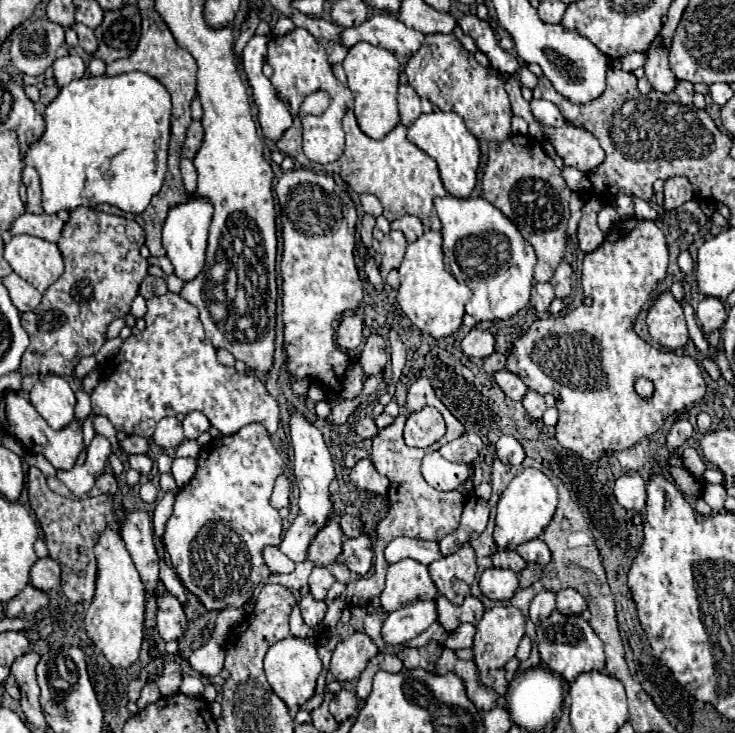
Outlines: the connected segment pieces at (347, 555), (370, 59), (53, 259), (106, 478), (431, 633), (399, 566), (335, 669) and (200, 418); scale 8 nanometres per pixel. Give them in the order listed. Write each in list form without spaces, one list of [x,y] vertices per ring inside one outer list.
[[[366,535],[346,539],[342,545],[342,561],[352,573],[358,573],[364,577],[372,567],[372,557],[374,557],[372,543]]]
[[[356,43],[354,47],[350,47],[342,65],[348,77],[348,87],[356,99],[354,115],[358,119],[360,129],[372,139],[384,139],[400,123],[396,103],[398,73],[400,73],[398,59],[388,49],[374,47],[370,43]]]
[[[32,235],[12,237],[4,247],[4,259],[16,275],[34,285],[40,293],[44,293],[64,271],[56,243],[48,243]]]
[[[104,473],[98,481],[96,481],[96,485],[92,487],[92,491],[88,493],[90,497],[94,497],[94,495],[100,495],[100,493],[116,493],[116,489],[118,489],[118,485],[116,485],[116,477],[114,475],[110,475],[110,473]]]
[[[436,621],[430,629],[426,629],[422,635],[418,635],[416,639],[412,639],[412,647],[422,647],[422,645],[426,645],[428,641],[440,641],[440,643],[444,643],[446,641],[446,637],[448,637],[448,631]]]
[[[402,559],[388,567],[386,587],[380,593],[380,601],[386,611],[396,611],[416,599],[434,599],[436,593],[428,567],[414,559]]]
[[[354,633],[352,637],[340,641],[332,653],[330,673],[336,681],[354,681],[364,671],[368,659],[378,653],[374,641],[364,633]]]
[[[192,411],[182,421],[182,427],[184,427],[184,435],[188,439],[196,439],[200,433],[204,433],[204,431],[210,429],[210,423],[208,423],[208,419],[200,411]]]

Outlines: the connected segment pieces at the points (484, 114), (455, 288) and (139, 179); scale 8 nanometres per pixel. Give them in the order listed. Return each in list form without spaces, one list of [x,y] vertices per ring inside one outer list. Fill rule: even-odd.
[[[426,35],[424,43],[416,53],[408,57],[406,63],[408,83],[414,91],[428,99],[440,111],[458,113],[468,131],[482,141],[504,141],[510,135],[512,109],[504,83],[484,69],[472,53],[468,53],[456,35]]]
[[[424,231],[420,239],[408,243],[404,261],[398,269],[400,273],[400,289],[398,289],[398,305],[406,313],[406,317],[424,333],[430,333],[434,339],[442,339],[452,335],[464,317],[464,305],[470,299],[470,291],[466,285],[460,285],[450,273],[446,273],[442,263],[442,235],[436,231]]]
[[[132,71],[132,73],[122,73],[116,77],[94,77],[94,75],[84,75],[82,79],[76,79],[68,85],[64,85],[58,93],[58,97],[46,107],[44,111],[44,121],[46,121],[46,131],[40,137],[40,141],[36,141],[34,145],[28,147],[24,163],[36,167],[36,171],[40,173],[40,181],[42,181],[42,207],[44,213],[48,215],[56,215],[62,209],[76,209],[80,205],[88,205],[94,207],[98,203],[110,203],[114,207],[120,207],[126,213],[134,213],[140,215],[146,211],[150,199],[160,191],[162,183],[164,183],[164,175],[166,175],[166,159],[168,159],[168,141],[170,141],[170,93],[166,91],[166,87],[156,81],[154,77],[140,73],[140,71]]]

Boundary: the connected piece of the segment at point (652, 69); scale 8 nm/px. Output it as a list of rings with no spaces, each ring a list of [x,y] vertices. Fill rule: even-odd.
[[[658,37],[652,41],[652,45],[646,49],[646,77],[652,83],[652,87],[660,93],[668,93],[676,87],[676,77],[672,75],[668,67],[668,47],[664,45],[664,39]]]

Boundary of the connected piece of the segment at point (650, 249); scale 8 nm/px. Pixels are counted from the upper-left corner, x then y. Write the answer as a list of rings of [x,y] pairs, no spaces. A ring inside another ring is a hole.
[[[634,217],[618,221],[606,235],[604,243],[584,257],[582,289],[590,303],[566,313],[564,317],[536,319],[530,329],[510,347],[508,371],[518,375],[528,389],[552,393],[556,397],[556,408],[560,413],[556,423],[556,439],[562,447],[578,453],[584,459],[600,459],[606,451],[620,449],[620,421],[606,427],[606,417],[620,417],[620,411],[624,411],[624,449],[628,449],[642,437],[658,431],[668,415],[690,407],[706,393],[702,369],[690,355],[684,351],[664,351],[652,347],[632,329],[636,319],[636,313],[632,315],[632,310],[642,309],[658,281],[666,277],[666,267],[666,237],[654,221],[640,221]],[[638,377],[646,377],[654,383],[656,391],[650,399],[640,399],[636,395],[634,381]]]

